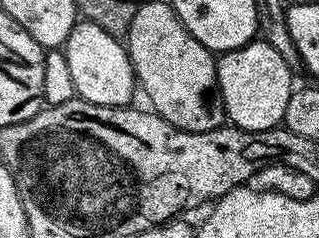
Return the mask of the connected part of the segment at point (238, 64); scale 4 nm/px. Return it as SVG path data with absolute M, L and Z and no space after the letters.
M262 37L255 38L242 47L221 52L217 56L218 96L231 124L249 131L263 131L283 126L288 101L296 89L295 72L280 57L272 45Z

